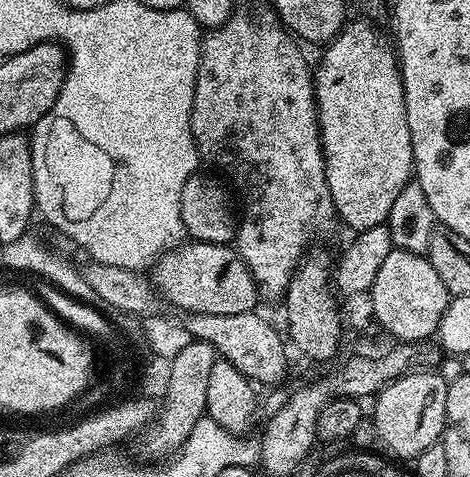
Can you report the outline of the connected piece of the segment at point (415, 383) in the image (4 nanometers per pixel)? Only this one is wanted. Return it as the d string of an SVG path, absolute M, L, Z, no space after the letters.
M413 369L409 375L398 377L374 396L376 408L372 411L372 419L376 422L376 435L397 460L415 461L423 451L430 449L430 445L441 442L448 421L446 393L449 380L436 373L432 369Z

